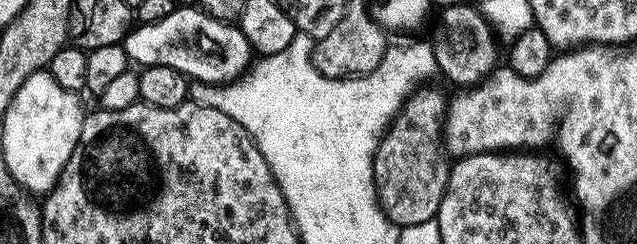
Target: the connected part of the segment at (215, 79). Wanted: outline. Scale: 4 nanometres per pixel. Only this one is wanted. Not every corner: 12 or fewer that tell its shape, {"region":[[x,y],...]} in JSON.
{"region":[[241,26],[220,41],[196,31],[160,43],[152,67],[199,83],[233,83],[251,66]]}

